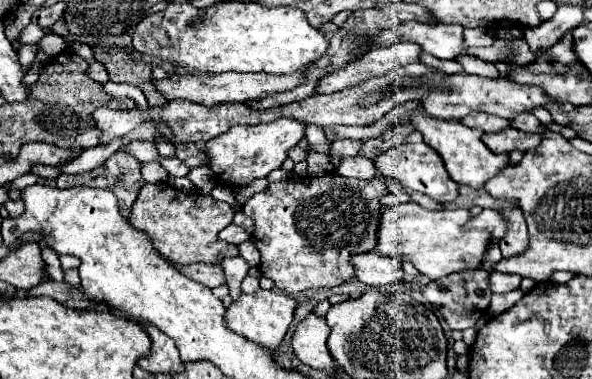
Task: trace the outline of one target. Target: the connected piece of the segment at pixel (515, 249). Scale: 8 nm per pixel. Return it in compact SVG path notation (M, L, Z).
M511 209L503 213L505 217L509 217L509 233L505 233L505 237L499 241L499 247L501 247L503 259L509 259L509 257L521 255L529 247L529 233L527 233L527 223L523 219L521 209Z

